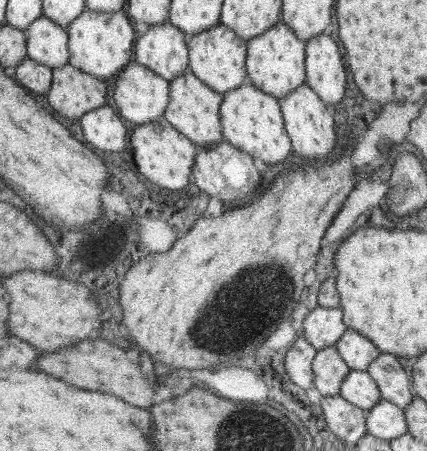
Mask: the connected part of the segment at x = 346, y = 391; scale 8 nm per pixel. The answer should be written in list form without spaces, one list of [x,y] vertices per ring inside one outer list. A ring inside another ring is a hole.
[[[351,370],[341,384],[339,395],[367,412],[381,401],[381,392],[368,371]]]

